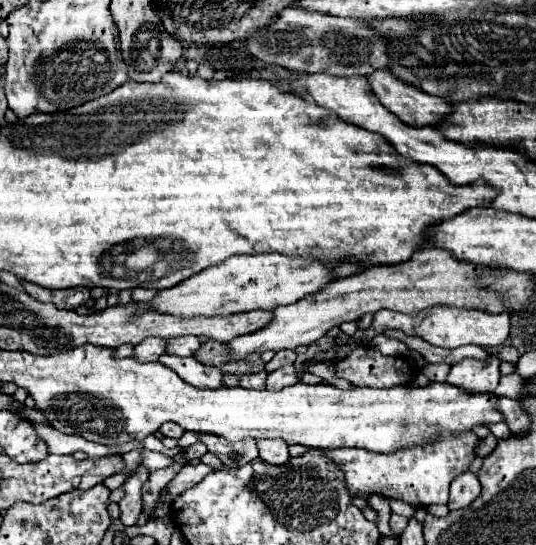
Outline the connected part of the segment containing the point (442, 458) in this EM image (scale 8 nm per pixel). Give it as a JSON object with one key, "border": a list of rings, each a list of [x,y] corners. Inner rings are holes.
{"border":[[[464,432],[458,436],[444,436],[434,444],[398,450],[392,454],[376,454],[362,448],[338,448],[324,452],[344,470],[350,494],[382,494],[388,498],[402,500],[416,508],[428,508],[432,504],[448,502],[448,486],[456,476],[466,472],[470,462],[476,458],[478,440],[480,438],[474,432]]]}

